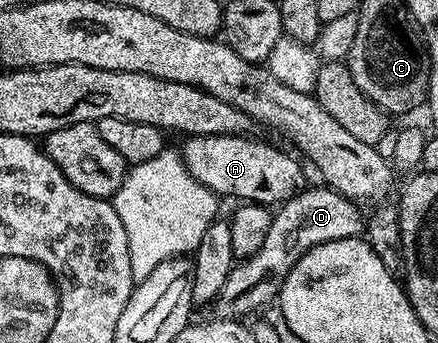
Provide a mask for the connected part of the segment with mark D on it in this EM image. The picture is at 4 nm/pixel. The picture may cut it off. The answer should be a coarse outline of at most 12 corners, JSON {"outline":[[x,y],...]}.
{"outline":[[325,185],[273,212],[260,253],[230,270],[212,304],[242,321],[277,300],[314,247],[364,231],[355,204]]}

